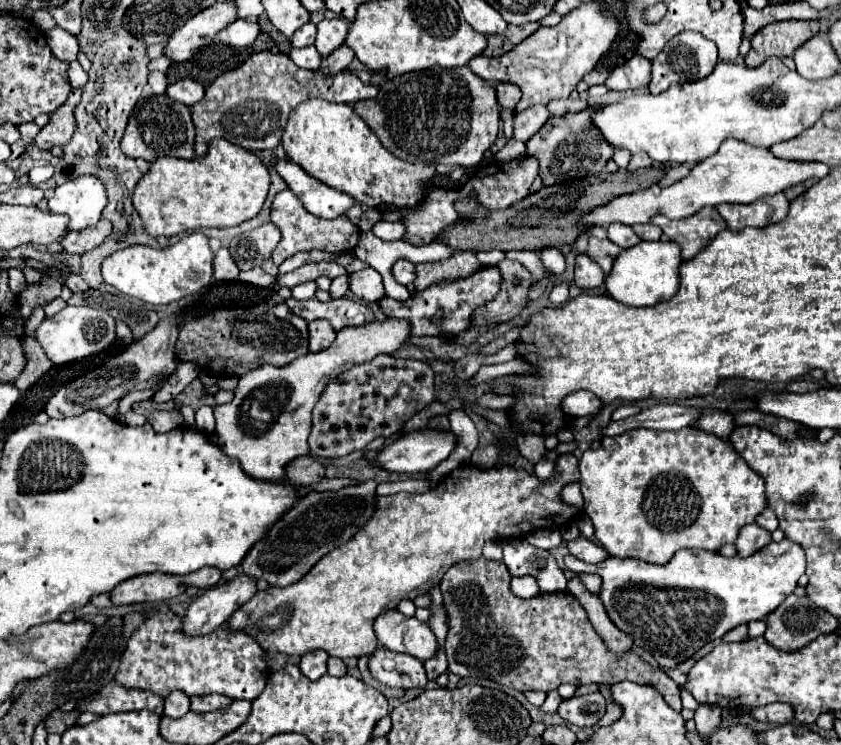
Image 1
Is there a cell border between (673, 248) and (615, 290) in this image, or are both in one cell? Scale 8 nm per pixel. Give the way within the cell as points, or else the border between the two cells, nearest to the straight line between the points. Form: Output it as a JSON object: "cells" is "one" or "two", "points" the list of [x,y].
{"cells":"one","points":[[649,261],[638,278],[619,285]]}

